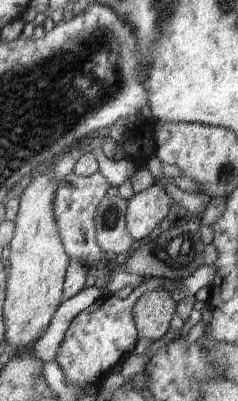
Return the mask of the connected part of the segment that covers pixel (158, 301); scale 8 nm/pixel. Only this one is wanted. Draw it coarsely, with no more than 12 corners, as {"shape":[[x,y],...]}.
{"shape":[[167,291],[145,293],[133,309],[138,338],[164,337],[176,314]]}

